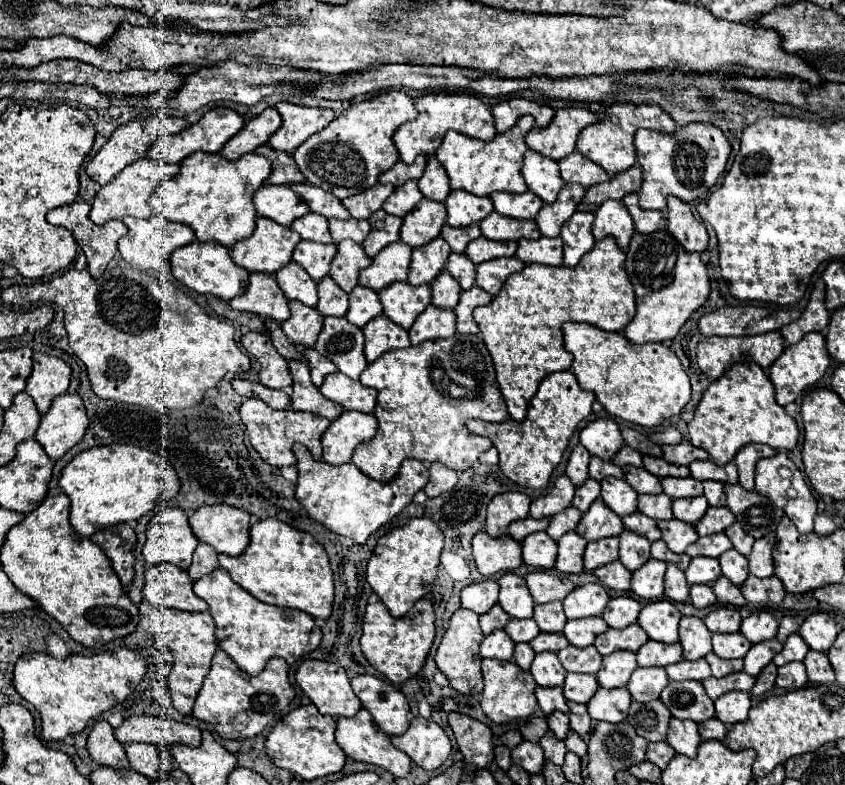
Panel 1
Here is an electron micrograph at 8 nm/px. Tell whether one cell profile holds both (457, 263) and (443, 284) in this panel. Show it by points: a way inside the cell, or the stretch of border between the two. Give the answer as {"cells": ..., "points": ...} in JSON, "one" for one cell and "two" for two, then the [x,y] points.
{"cells":"two","points":[[445,270],[450,272],[450,275],[454,277],[456,281],[458,281],[463,290]]}

